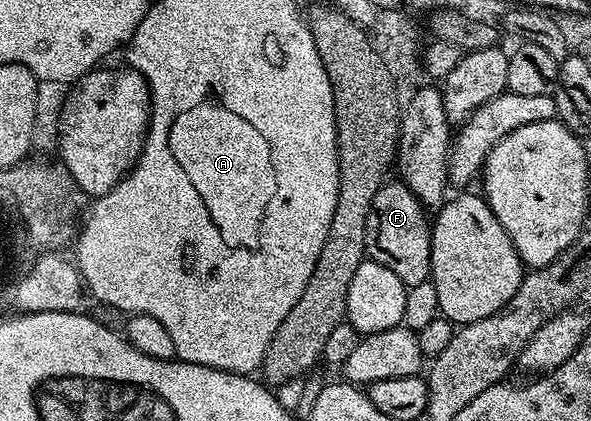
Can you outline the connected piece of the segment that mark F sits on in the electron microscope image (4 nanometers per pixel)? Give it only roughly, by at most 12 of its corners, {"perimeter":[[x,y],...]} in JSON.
{"perimeter":[[406,184],[372,197],[366,254],[406,288],[430,279],[427,208]]}

